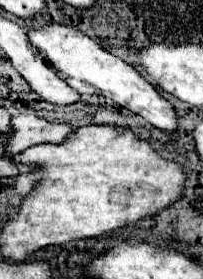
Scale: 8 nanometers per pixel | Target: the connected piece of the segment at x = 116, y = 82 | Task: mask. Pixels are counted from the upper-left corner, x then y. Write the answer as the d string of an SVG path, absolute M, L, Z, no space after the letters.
M51 23L43 29L31 31L29 39L45 57L45 61L59 73L59 77L63 77L63 81L67 81L81 95L103 95L107 99L113 99L117 105L129 109L131 113L143 117L147 123L165 133L177 131L175 107L165 97L161 97L161 93L149 81L145 81L131 65L101 49L91 37L83 35L73 27Z

